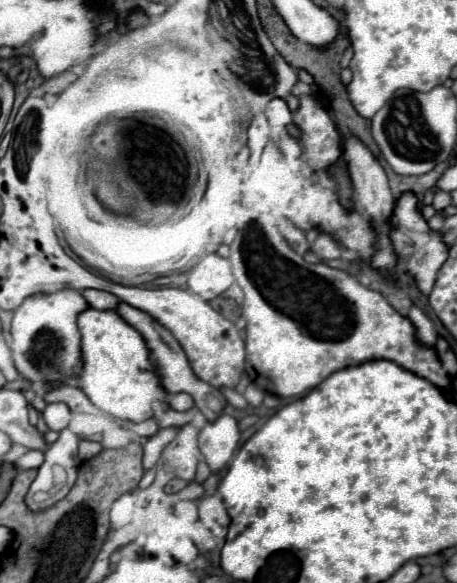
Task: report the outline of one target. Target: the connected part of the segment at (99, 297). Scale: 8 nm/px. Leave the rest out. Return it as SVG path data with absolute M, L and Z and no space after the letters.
M83 290L83 296L85 296L87 304L97 310L117 310L117 306L121 302L117 296L103 292L103 290Z

